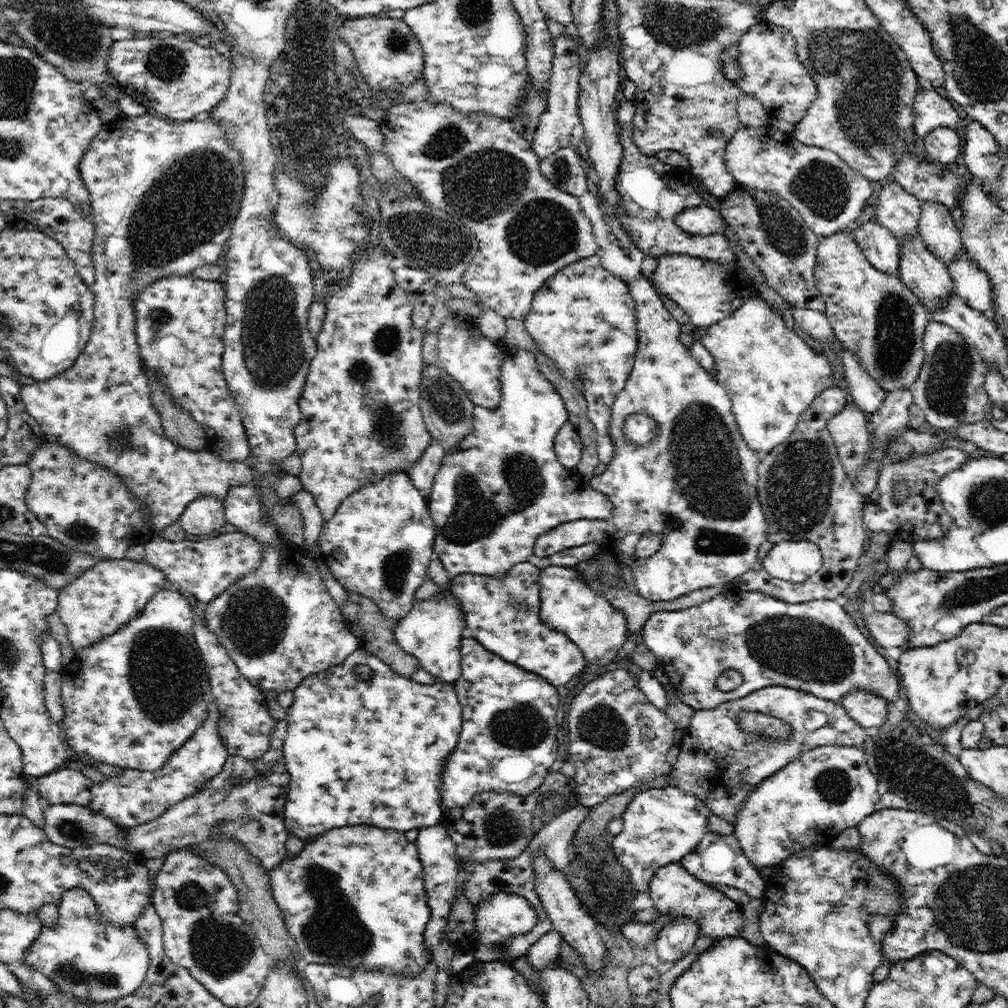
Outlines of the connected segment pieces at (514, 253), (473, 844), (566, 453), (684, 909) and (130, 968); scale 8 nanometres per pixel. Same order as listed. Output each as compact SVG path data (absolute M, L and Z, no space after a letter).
M429 99L394 104L388 109L388 113L386 113L386 116L379 123L382 132L384 132L384 150L390 155L390 159L394 163L394 167L398 169L398 173L404 175L404 179L413 184L415 192L420 191L422 199L426 199L436 209L443 210L446 214L451 215L461 225L468 227L470 232L476 235L476 238L479 240L479 252L472 259L470 266L466 268L461 282L472 294L476 294L480 302L485 306L491 307L505 320L510 321L512 318L518 321L523 320L531 312L534 294L546 284L546 281L550 280L552 275L562 270L566 265L588 258L598 252L600 246L596 243L596 237L594 237L594 232L592 232L592 223L590 223L590 218L586 217L585 210L582 209L578 197L555 187L542 174L539 168L538 155L533 151L531 143L524 140L522 135L518 134L513 125L507 122L507 120L498 118L497 116L486 116L485 114L462 116L458 114L457 110L451 108L448 103Z
M562 772L548 773L544 784L528 796L519 796L514 792L497 792L496 790L478 794L470 805L463 807L459 813L445 813L440 823L446 826L450 837L456 844L458 862L474 861L483 863L492 859L513 859L517 857L535 836L532 816L537 804L545 797L575 794L578 784L575 778L564 776Z
M567 421L566 424L558 430L554 439L554 450L560 464L566 468L579 466L584 445L577 432L577 426Z
M670 863L658 868L650 879L647 888L658 909L667 921L680 915L686 915L700 925L699 935L710 937L712 942L729 936L740 936L743 925L742 908L730 898L710 885L692 876L680 863Z
M76 886L64 891L58 914L59 919L55 925L43 926L37 939L25 950L23 962L30 968L42 972L64 994L71 994L81 1002L101 1001L104 1004L130 996L146 978L150 964L148 945L140 939L134 925L112 925L100 919L98 906L89 892Z

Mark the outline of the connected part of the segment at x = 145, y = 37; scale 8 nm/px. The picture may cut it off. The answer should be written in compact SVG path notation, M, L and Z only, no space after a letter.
M150 33L113 41L108 58L108 75L116 80L117 87L124 94L134 97L149 109L153 108L168 118L183 122L208 115L224 100L231 84L230 66L231 57L226 51L222 52L212 46L203 47L191 38L174 33Z

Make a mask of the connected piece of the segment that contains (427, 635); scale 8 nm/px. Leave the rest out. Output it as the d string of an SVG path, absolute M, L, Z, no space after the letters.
M449 586L441 595L434 595L428 600L415 601L409 613L397 621L394 638L404 652L409 652L418 659L420 666L431 674L438 683L454 683L461 675L461 642L466 619L460 601L456 599Z

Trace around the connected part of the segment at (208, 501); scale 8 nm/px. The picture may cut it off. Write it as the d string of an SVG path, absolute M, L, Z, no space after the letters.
M200 495L186 505L179 521L188 534L213 536L226 525L224 500L214 495Z

